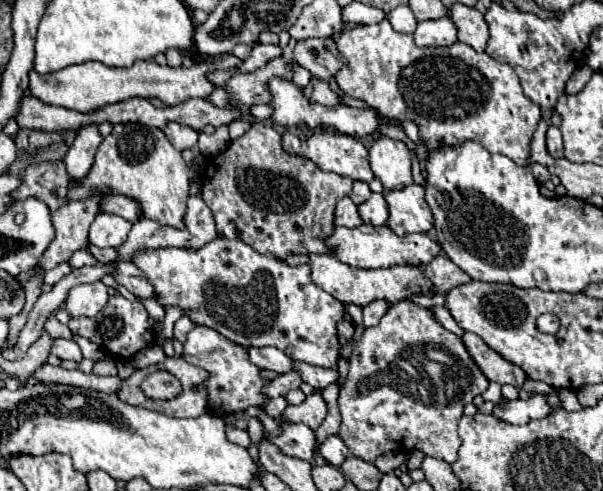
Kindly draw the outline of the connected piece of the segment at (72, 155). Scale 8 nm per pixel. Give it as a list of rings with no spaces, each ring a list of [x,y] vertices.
[[[90,124],[90,126],[78,130],[78,136],[64,158],[66,172],[68,172],[68,178],[72,180],[72,184],[80,184],[88,176],[100,142],[102,142],[102,136],[100,136],[96,124]]]

